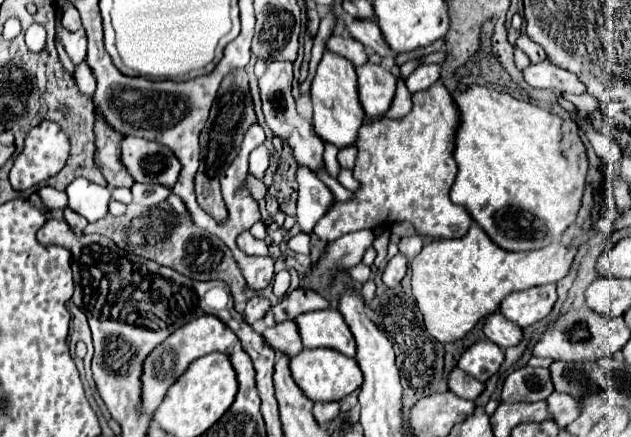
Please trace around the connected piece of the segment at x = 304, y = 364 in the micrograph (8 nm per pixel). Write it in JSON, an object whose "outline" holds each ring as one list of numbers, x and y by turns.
{"outline":[[303,349,299,355,291,357,291,373,295,383,313,402,340,401,345,395,359,389,363,383,363,373,357,361,337,353,335,349]]}

